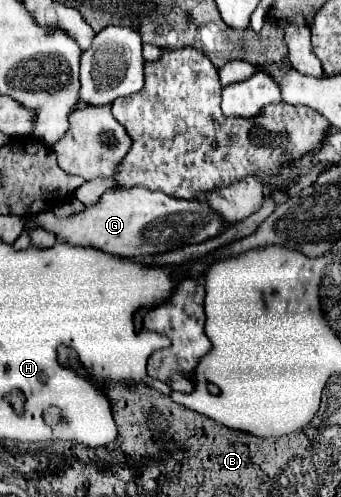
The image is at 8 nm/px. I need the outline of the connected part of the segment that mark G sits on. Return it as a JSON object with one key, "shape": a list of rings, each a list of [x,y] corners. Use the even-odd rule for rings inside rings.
{"shape":[[[145,188],[105,192],[101,200],[67,218],[57,218],[51,210],[39,212],[37,220],[43,230],[57,236],[57,240],[71,246],[95,248],[119,258],[139,258],[173,250],[185,244],[197,244],[213,238],[223,230],[223,220],[217,214],[207,216],[209,206],[199,200],[177,200],[163,192],[149,192]]]}

